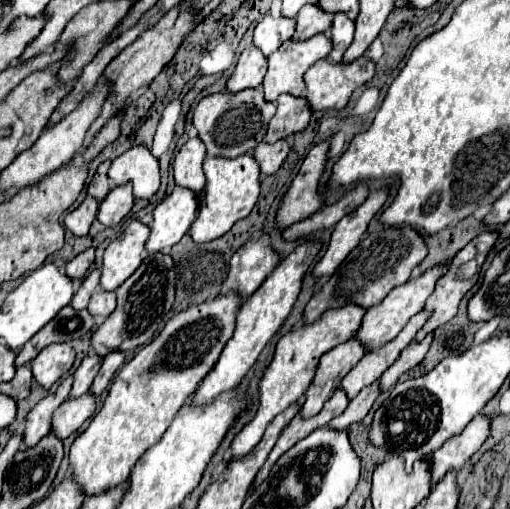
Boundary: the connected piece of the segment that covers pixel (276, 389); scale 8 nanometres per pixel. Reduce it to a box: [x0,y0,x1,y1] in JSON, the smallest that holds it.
[230,304,366,460]

